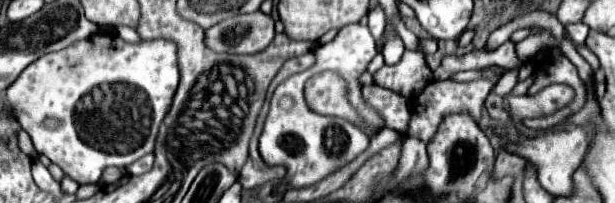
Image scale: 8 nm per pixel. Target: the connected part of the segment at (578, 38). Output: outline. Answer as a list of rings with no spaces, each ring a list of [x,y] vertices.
[[[577,22],[577,24],[567,24],[567,26],[565,26],[565,32],[569,34],[569,38],[571,38],[575,44],[583,44],[585,38],[587,38],[589,28],[587,28],[585,24]]]

